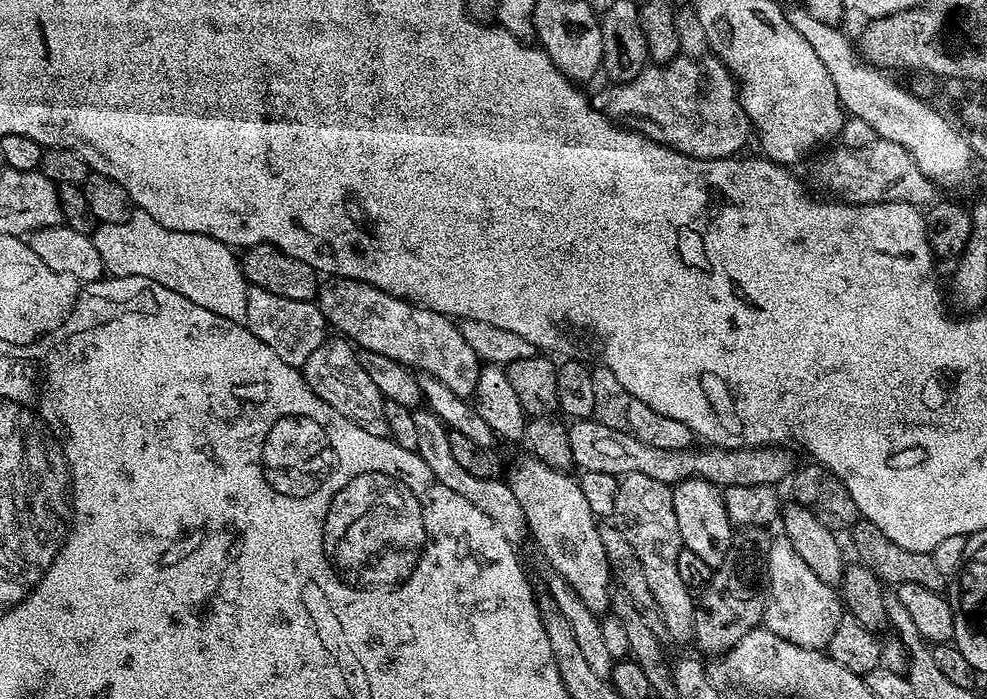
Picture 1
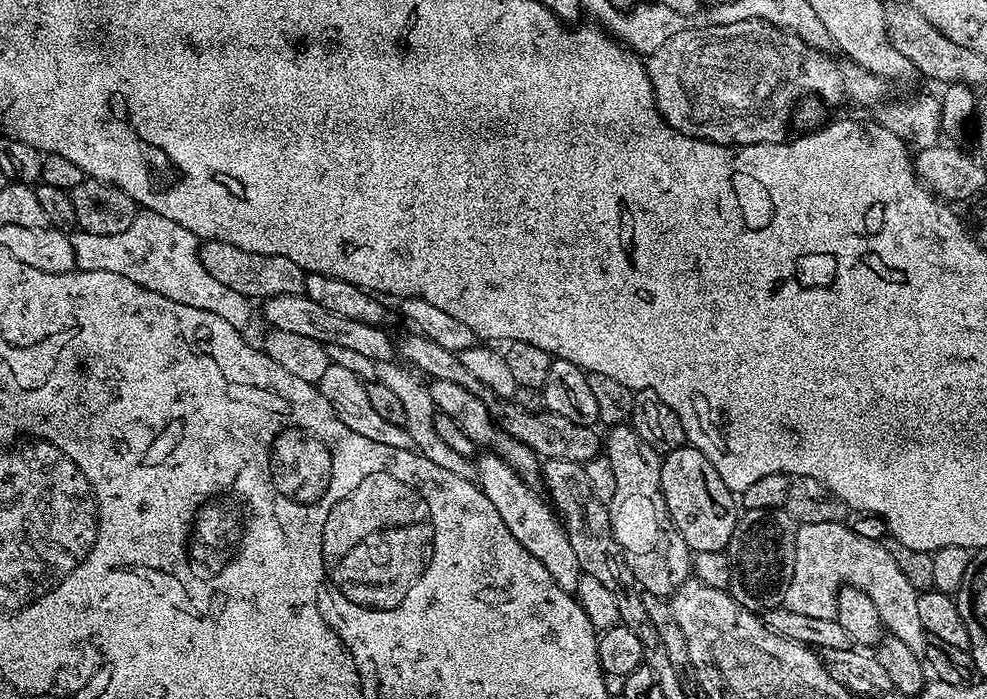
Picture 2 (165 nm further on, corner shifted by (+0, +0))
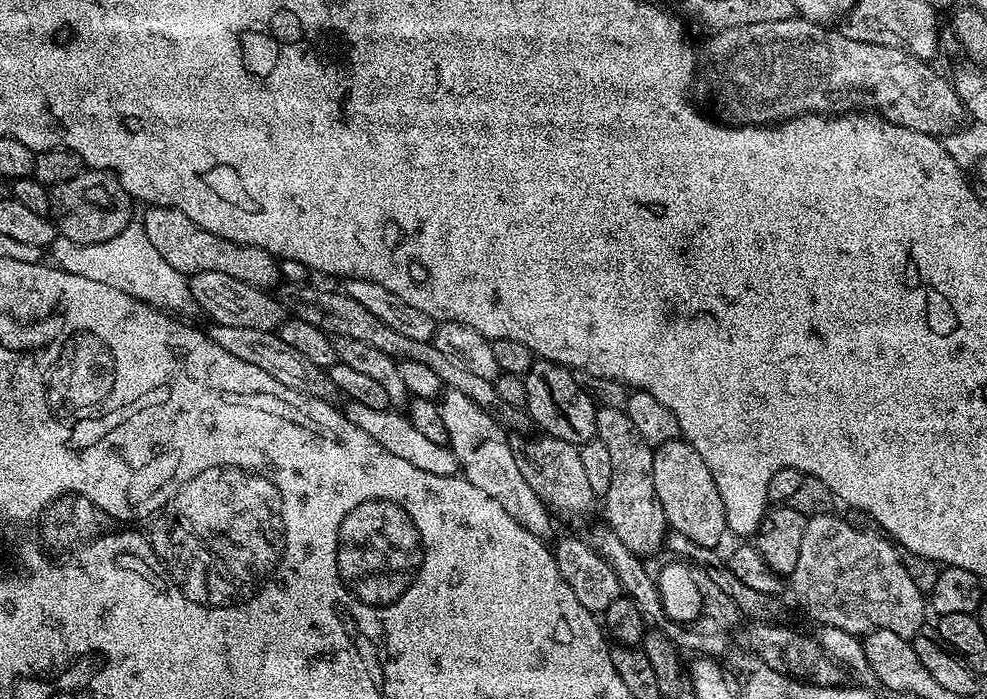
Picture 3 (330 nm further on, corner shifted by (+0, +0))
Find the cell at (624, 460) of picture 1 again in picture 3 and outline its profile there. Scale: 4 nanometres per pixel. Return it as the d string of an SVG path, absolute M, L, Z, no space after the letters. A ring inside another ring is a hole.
M281 283L278 288L278 299L285 313L289 317L310 322L310 326L318 326L328 336L333 338L355 338L357 342L366 342L366 346L374 346L374 350L382 350L382 354L392 357L399 362L409 360L410 362L422 362L425 366L430 366L434 374L438 374L441 385L447 386L455 392L466 394L468 398L478 402L484 410L492 413L505 429L516 434L524 434L529 431L530 421L527 411L506 406L502 398L498 398L498 390L495 383L486 378L478 378L478 374L470 374L470 370L462 370L462 366L454 366L438 349L427 340L415 340L406 338L406 334L398 334L398 330L390 330L380 318L370 314L362 302L354 302L354 298L348 296L347 291L327 292L324 288L315 288L315 283L290 284Z

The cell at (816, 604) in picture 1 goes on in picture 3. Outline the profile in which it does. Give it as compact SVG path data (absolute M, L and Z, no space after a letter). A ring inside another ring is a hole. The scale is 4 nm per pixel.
M833 514L809 519L802 534L802 550L798 550L798 566L794 566L790 577L790 588L796 591L801 606L817 620L817 625L829 624L858 637L863 637L876 628L889 628L894 630L894 634L911 640L926 624L925 593L920 592L918 586L914 586L910 574L906 574L901 553L891 539L883 535L875 536L864 528L855 528L854 525L839 520L840 518Z

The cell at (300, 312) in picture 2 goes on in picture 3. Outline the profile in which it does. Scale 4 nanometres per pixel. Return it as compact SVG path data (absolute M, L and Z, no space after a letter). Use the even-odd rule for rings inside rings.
M218 270L194 272L191 273L188 285L193 305L197 309L201 308L212 324L276 332L286 319L284 308L271 291L255 288L246 282L238 282L238 278L230 278L230 274L218 274Z

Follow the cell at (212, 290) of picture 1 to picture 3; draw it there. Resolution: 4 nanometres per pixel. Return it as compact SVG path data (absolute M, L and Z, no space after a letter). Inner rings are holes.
M143 223L128 224L122 234L106 242L93 244L75 244L70 242L70 238L57 235L50 246L51 252L51 263L66 274L78 274L78 278L90 278L94 282L106 282L106 286L114 286L114 290L122 290L169 314L193 311L189 277L174 270L174 266L170 266L170 262L166 262L166 258L162 258L154 246L150 246L150 238L146 238Z

